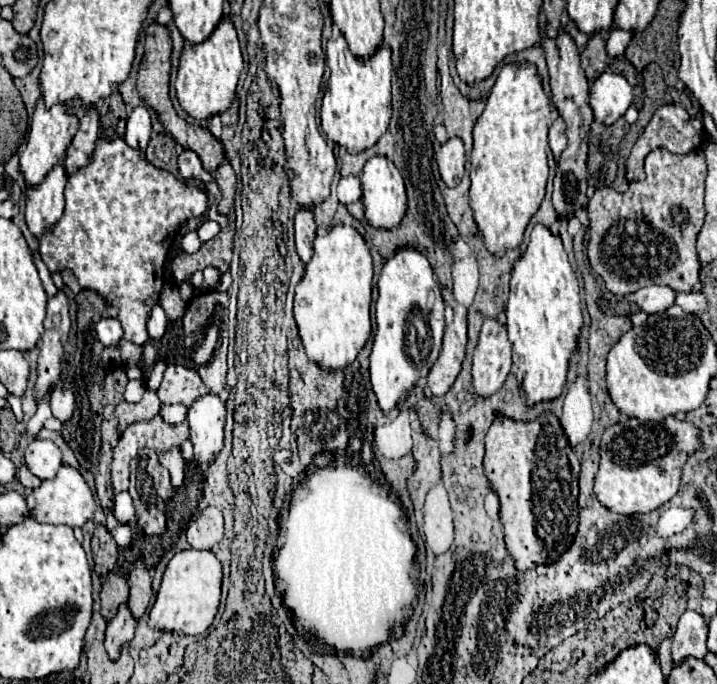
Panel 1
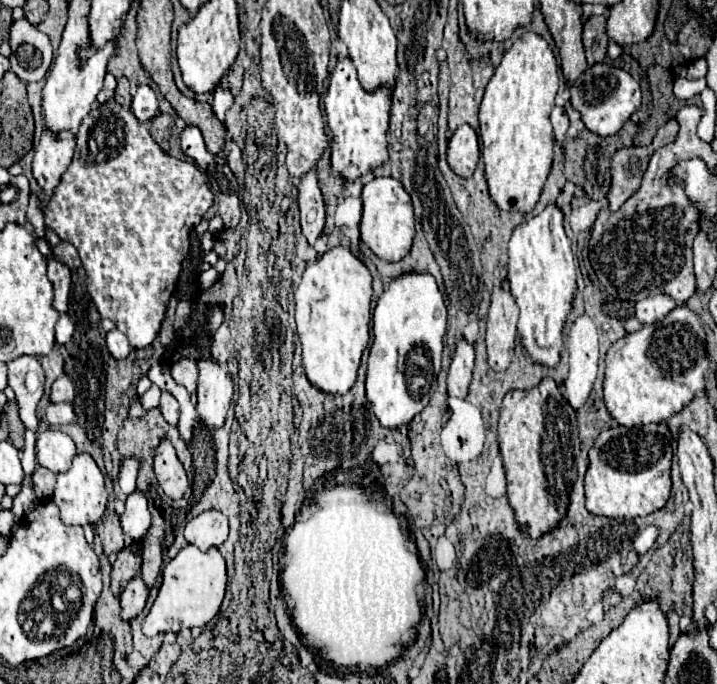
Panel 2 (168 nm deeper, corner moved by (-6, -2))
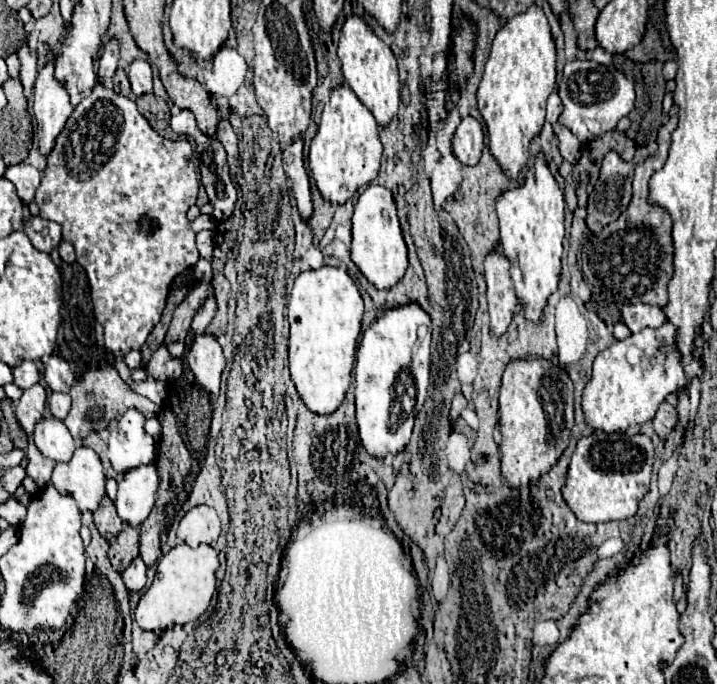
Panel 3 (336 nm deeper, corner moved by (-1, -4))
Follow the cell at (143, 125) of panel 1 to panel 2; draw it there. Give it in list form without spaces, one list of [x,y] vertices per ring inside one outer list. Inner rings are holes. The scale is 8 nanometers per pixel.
[[[140,84],[136,88],[136,94],[132,98],[132,112],[138,116],[138,120],[142,120],[144,124],[148,124],[152,120],[152,116],[158,114],[158,100],[156,100],[156,92],[148,86],[148,84]]]

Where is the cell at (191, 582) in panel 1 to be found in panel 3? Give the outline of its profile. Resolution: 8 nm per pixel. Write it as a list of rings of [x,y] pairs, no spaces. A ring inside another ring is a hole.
[[[177,544],[175,548],[171,548],[157,564],[157,574],[151,588],[139,600],[139,606],[135,610],[135,622],[139,624],[139,628],[155,632],[171,628],[175,624],[183,626],[203,616],[217,588],[217,576],[215,576],[217,568],[219,568],[217,552],[207,544],[201,544],[199,548]]]

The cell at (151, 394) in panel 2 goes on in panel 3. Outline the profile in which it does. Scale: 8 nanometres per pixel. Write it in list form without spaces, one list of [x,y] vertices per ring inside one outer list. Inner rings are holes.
[[[131,408],[109,428],[109,460],[117,474],[153,464],[157,458],[155,440],[143,430],[145,414]]]

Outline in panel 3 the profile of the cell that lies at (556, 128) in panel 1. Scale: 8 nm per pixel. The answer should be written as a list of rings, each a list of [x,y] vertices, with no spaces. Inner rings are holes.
[[[553,92],[553,94],[549,96],[549,100],[547,100],[547,120],[549,120],[551,124],[557,124],[557,120],[559,120],[559,116],[561,116],[561,112],[563,112],[561,100],[559,100],[557,92]]]

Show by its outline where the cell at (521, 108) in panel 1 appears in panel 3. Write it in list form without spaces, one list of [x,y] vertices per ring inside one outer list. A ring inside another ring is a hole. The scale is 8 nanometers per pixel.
[[[531,6],[497,32],[477,90],[479,114],[489,134],[489,150],[503,174],[517,180],[529,164],[529,144],[545,122],[545,102],[555,90],[555,44],[541,8]]]

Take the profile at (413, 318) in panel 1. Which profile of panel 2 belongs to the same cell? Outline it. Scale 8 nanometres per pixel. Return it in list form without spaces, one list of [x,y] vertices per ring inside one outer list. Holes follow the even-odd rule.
[[[404,274],[390,282],[372,312],[374,340],[366,372],[366,398],[384,428],[402,428],[428,406],[440,372],[444,332],[446,304],[430,274]]]

